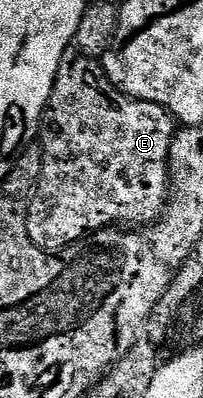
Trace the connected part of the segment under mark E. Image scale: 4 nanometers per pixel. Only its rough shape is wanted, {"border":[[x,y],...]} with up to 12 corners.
{"border":[[67,54],[28,234],[46,252],[168,203],[176,121]]}

